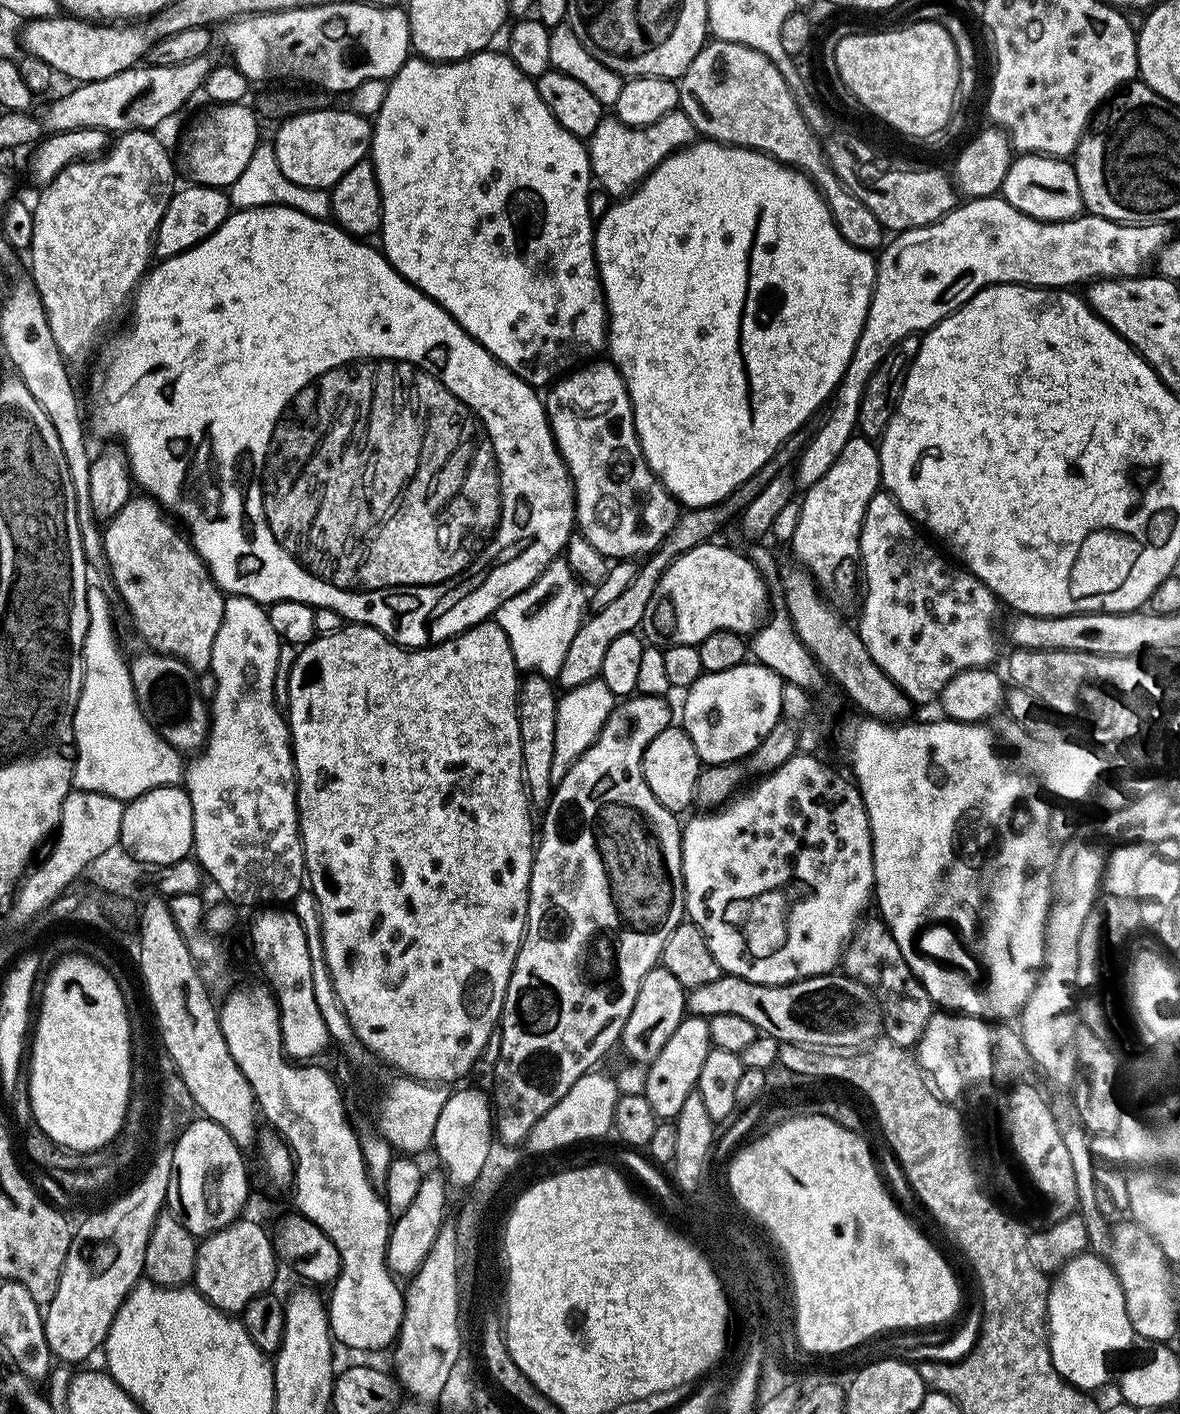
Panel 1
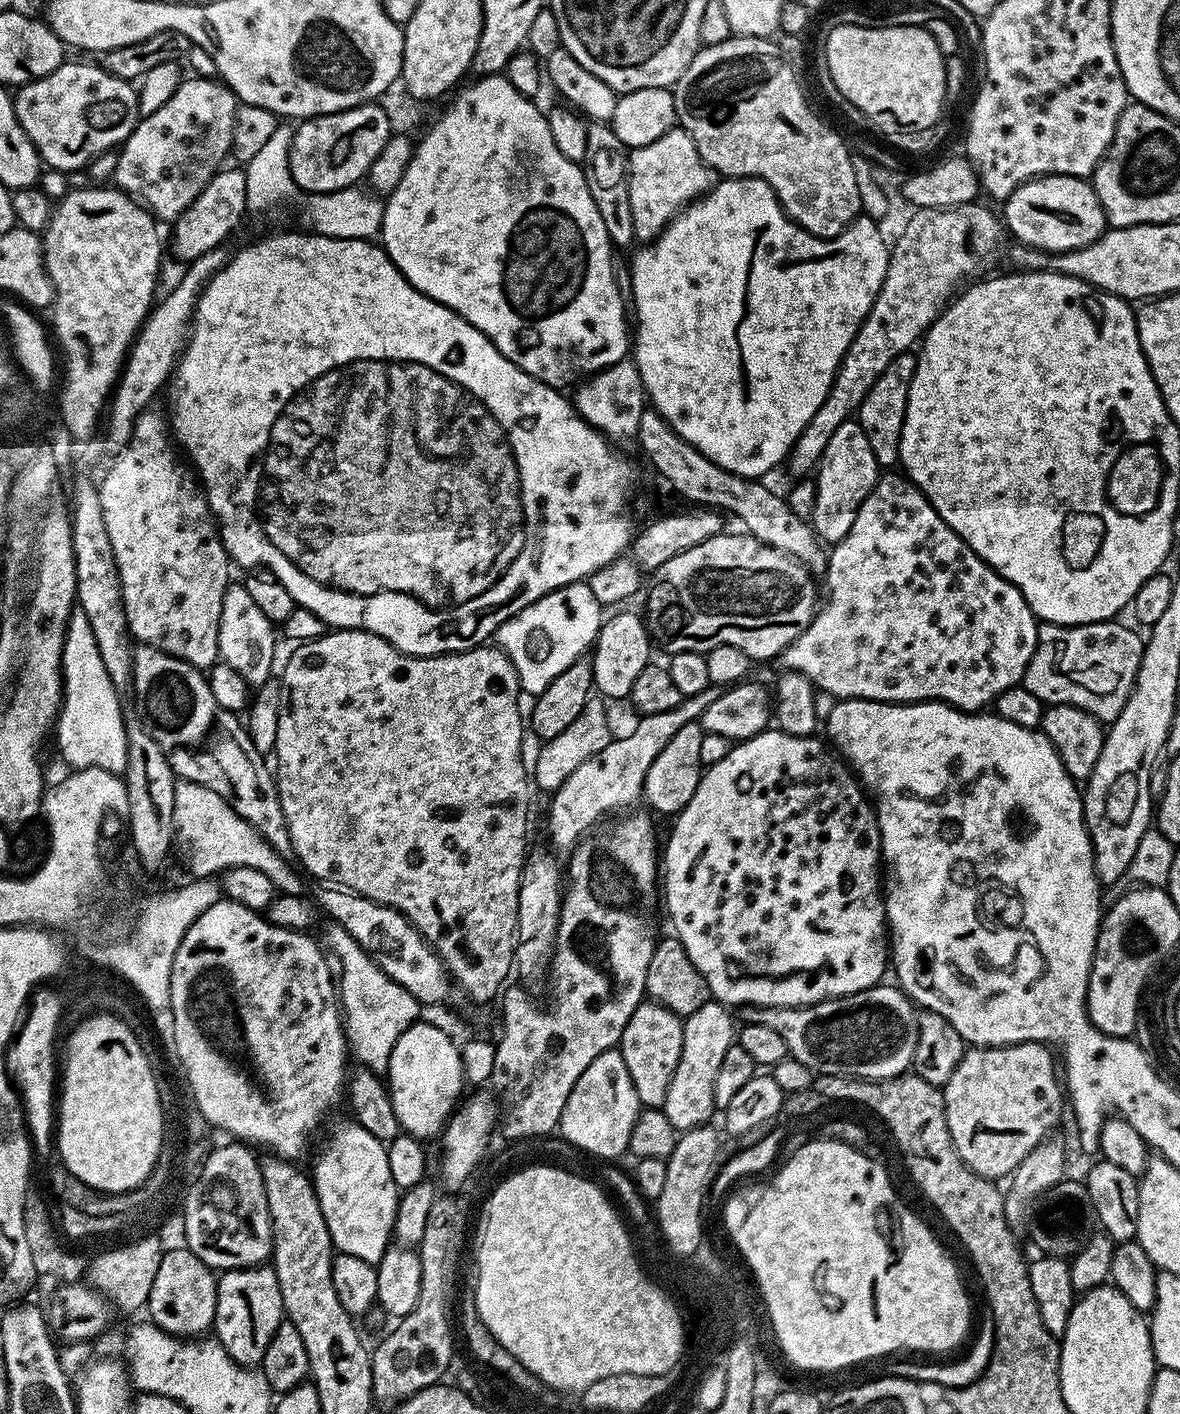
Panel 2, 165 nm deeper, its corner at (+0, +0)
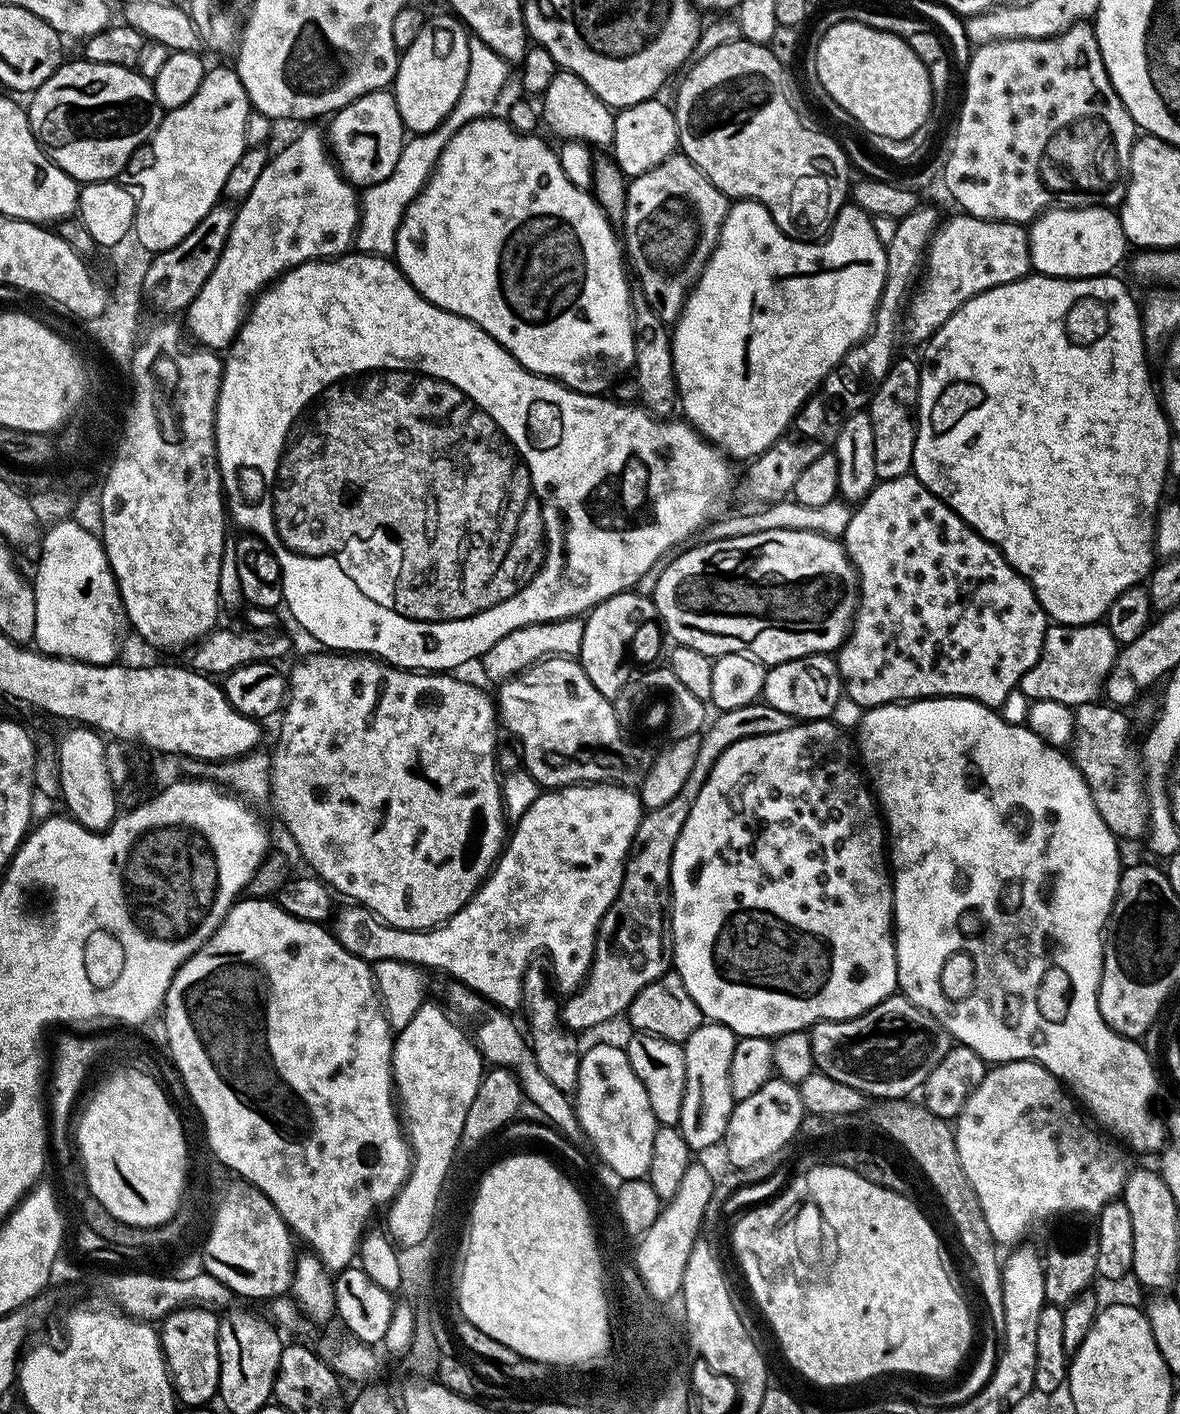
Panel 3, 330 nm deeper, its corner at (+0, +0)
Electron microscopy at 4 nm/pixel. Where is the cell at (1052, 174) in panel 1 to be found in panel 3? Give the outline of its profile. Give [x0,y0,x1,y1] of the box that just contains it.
[1028,206,1130,280]

